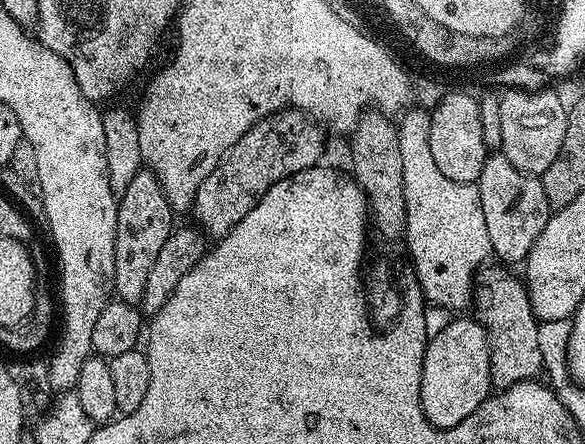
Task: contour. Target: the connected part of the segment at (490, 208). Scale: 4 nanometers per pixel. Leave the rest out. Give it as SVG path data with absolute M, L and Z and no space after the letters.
M489 154L485 157L476 186L479 202L483 202L483 218L487 222L487 238L492 255L498 256L502 265L520 265L529 257L531 246L535 246L535 238L543 234L543 226L547 226L551 215L547 194L543 194L541 177L515 170L515 166L511 166L503 155Z

